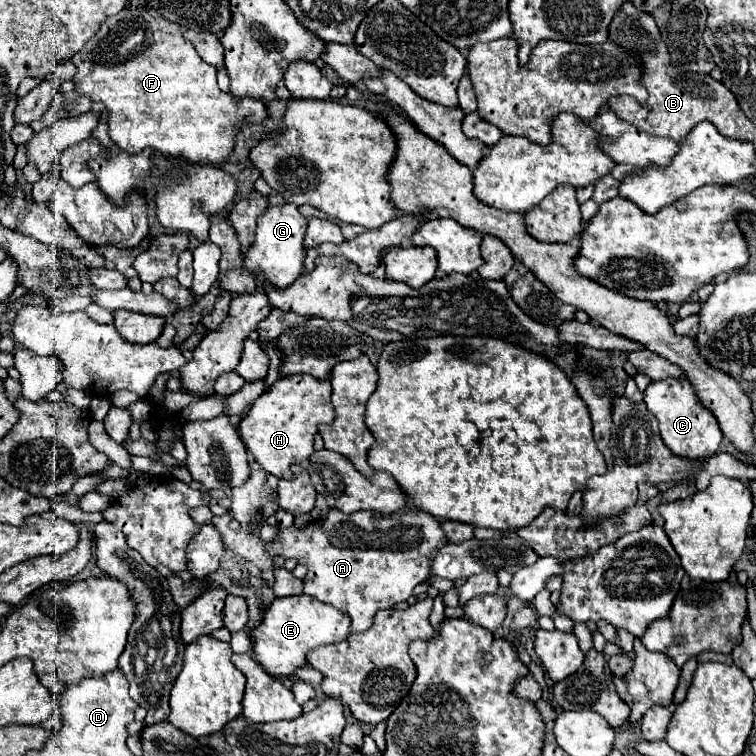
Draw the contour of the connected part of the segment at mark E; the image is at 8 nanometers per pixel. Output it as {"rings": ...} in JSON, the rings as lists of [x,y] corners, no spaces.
{"rings":[[[310,595],[282,597],[274,599],[274,603],[266,609],[262,621],[250,635],[256,661],[264,667],[264,671],[268,671],[270,675],[290,675],[306,663],[306,653],[310,649],[344,641],[350,635],[350,617]]]}

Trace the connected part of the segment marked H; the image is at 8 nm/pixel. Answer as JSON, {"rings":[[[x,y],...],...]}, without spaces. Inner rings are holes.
{"rings":[[[288,375],[278,379],[264,395],[260,395],[246,419],[238,425],[248,451],[260,467],[280,479],[292,479],[290,465],[306,461],[314,453],[314,437],[320,425],[334,421],[332,385],[328,379],[314,379],[310,375]]]}

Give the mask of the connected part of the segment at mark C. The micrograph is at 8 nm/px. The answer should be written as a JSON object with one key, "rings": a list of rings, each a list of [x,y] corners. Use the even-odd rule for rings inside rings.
{"rings":[[[688,379],[652,381],[650,387],[644,391],[644,403],[648,411],[658,419],[660,437],[674,455],[690,459],[690,461],[694,459],[704,461],[716,455],[720,441],[722,441],[722,431],[712,411],[706,409],[696,397],[696,391]]]}

